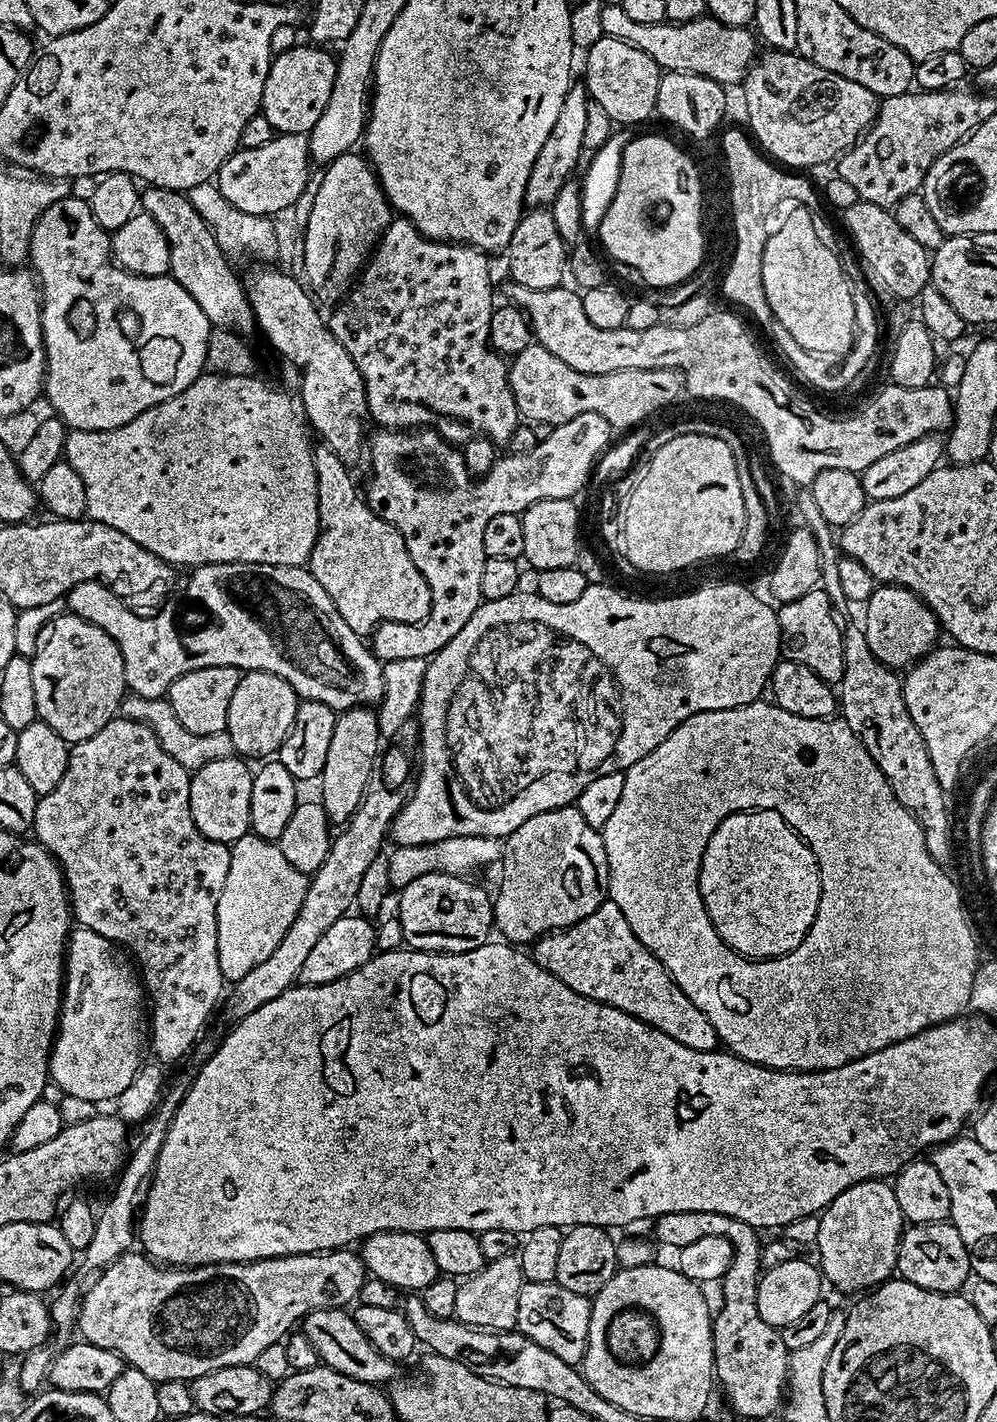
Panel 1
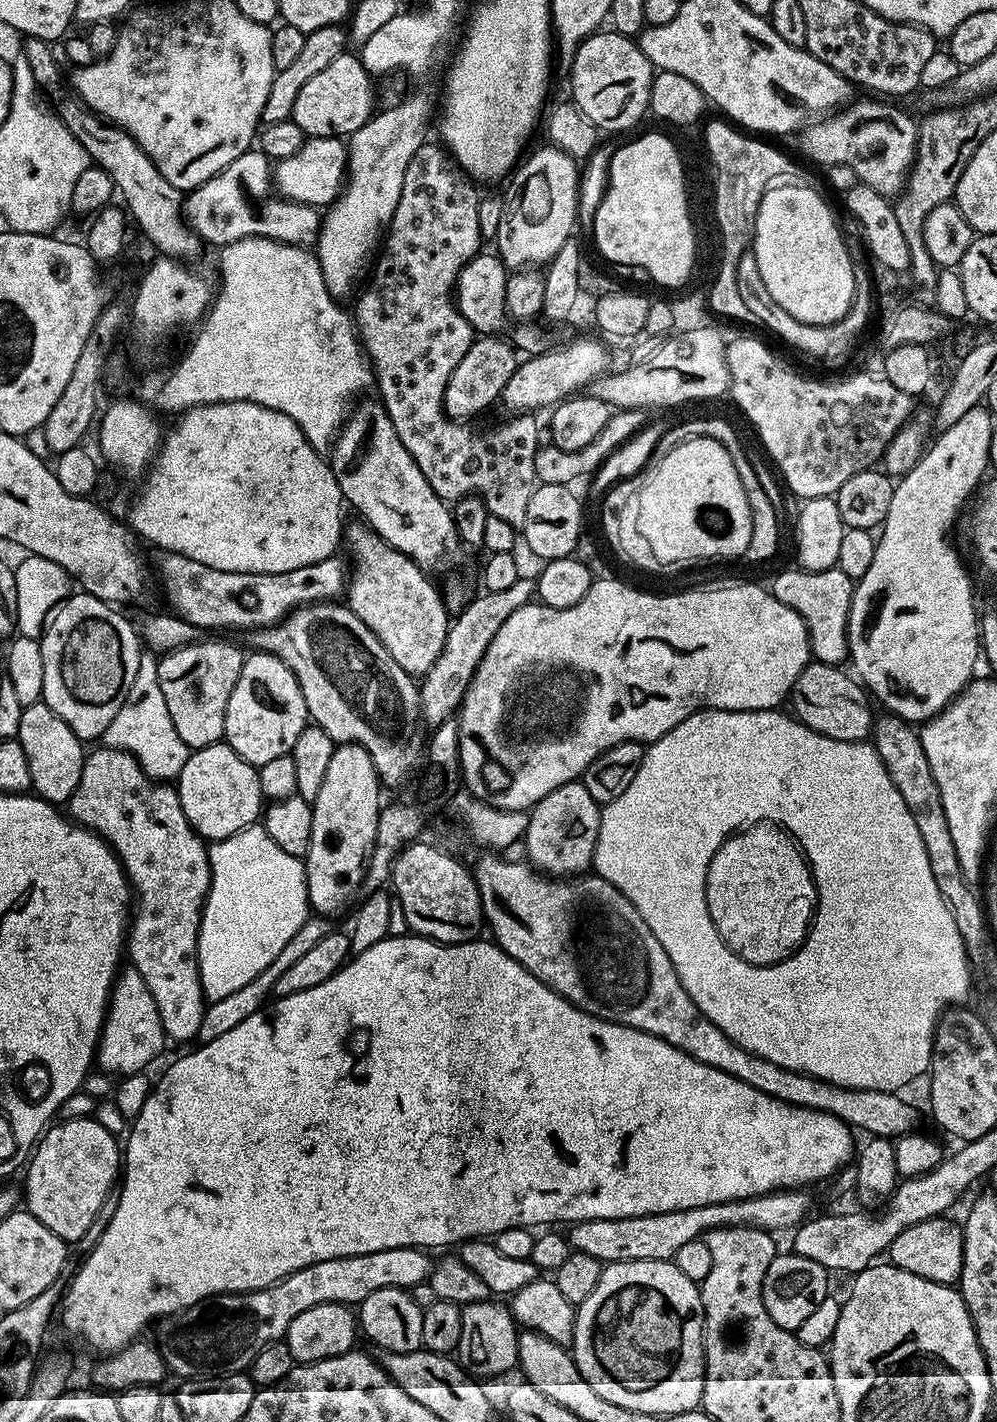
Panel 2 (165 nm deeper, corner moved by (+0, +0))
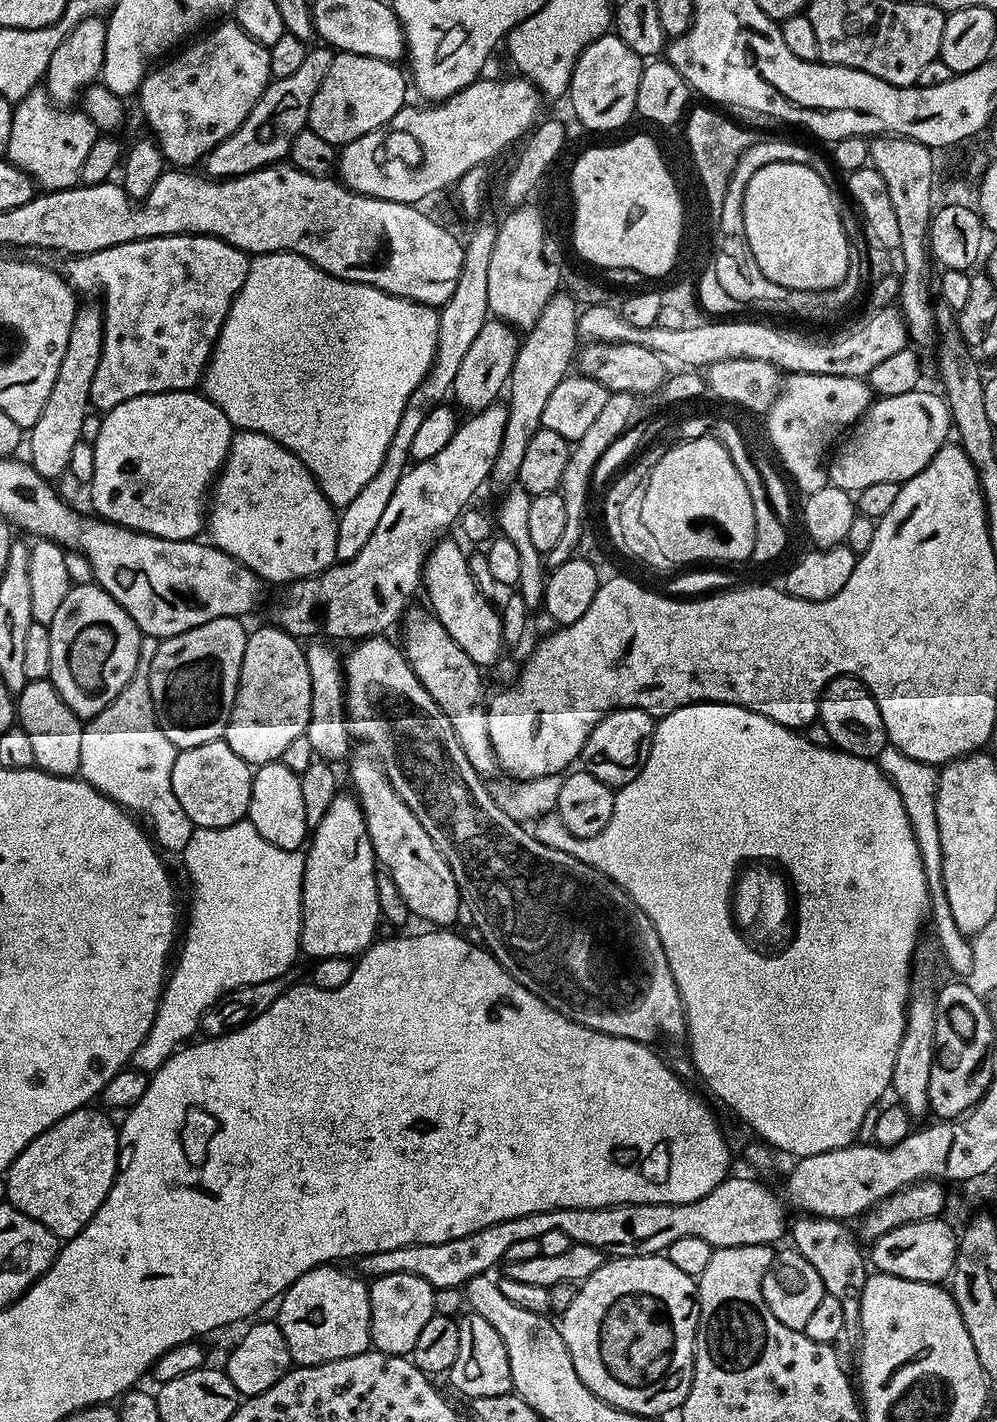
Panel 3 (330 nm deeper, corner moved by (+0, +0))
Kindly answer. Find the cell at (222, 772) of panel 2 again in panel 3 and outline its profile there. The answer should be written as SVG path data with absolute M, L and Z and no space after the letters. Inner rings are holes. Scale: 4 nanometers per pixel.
M224 739L206 742L206 746L182 748L176 753L172 785L174 798L182 802L182 810L198 828L225 828L248 815L253 765L248 764Z

